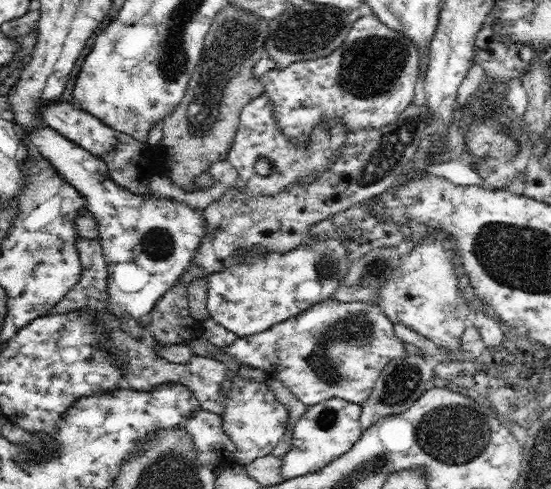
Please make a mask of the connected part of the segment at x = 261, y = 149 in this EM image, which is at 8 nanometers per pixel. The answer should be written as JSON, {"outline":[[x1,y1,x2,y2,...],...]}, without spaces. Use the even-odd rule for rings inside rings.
{"outline":[[265,94,251,100,251,103,242,108,240,123,227,158,239,173,240,182,244,183,253,194,263,196,275,196,291,184,303,180,307,182,309,178,321,176,323,170,331,166,331,161,335,162,339,158,341,148,345,146,345,140,351,133,339,119,333,117,326,123,316,126,309,135,308,144,299,147,281,133,281,127,273,117,273,109,272,101],[261,157,269,159,275,165,275,172,271,176,261,176,255,170,255,162]]}

